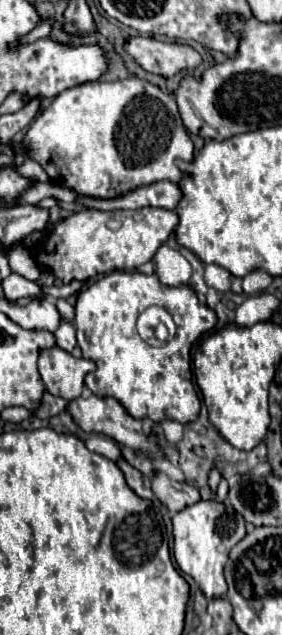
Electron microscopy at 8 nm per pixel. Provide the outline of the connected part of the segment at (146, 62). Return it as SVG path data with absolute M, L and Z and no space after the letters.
M142 36L126 40L124 52L146 72L160 74L164 78L170 78L186 68L196 68L200 64L200 54L192 46L176 42L160 42Z

